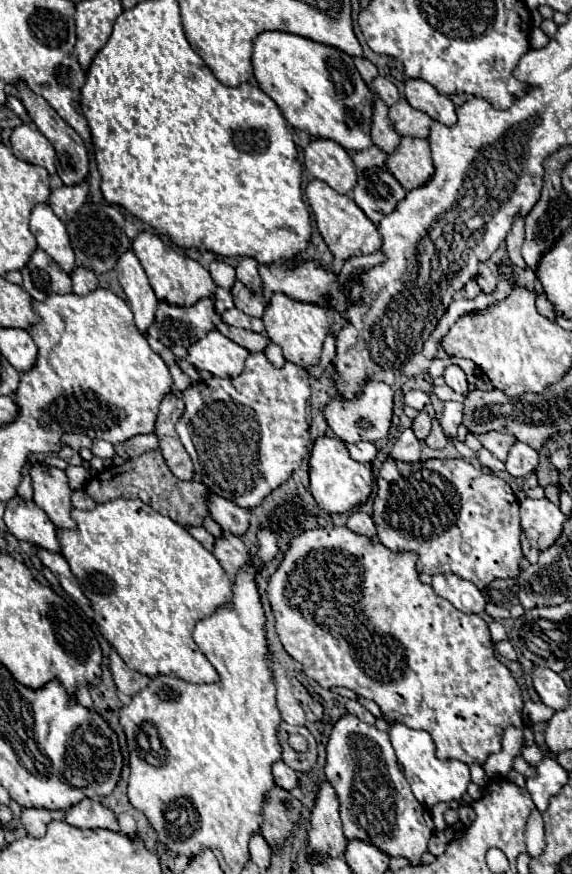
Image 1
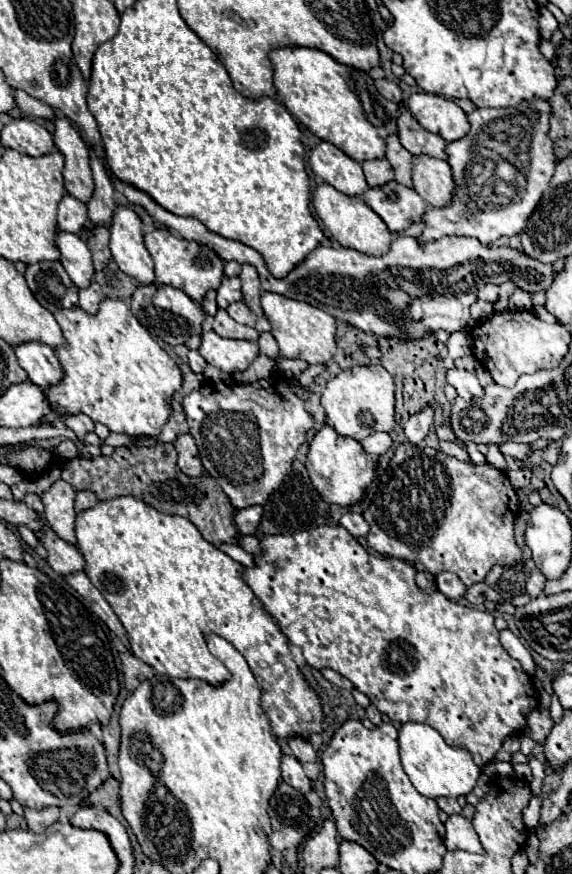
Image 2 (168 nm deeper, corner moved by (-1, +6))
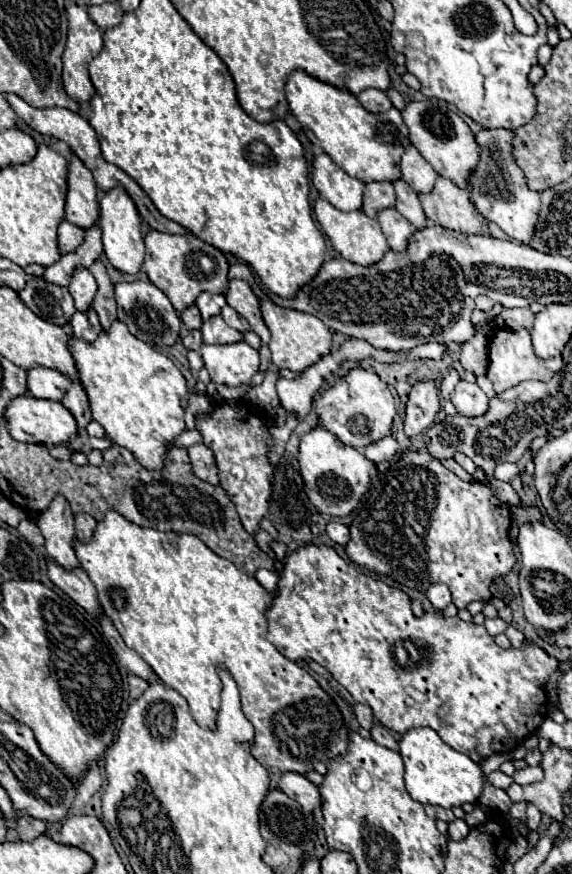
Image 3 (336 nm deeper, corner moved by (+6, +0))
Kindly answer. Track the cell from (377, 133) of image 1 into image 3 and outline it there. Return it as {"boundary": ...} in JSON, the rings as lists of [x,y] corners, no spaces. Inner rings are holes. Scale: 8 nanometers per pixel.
{"boundary":[[[397,179],[393,183],[393,187],[395,187],[395,193],[397,193],[397,205],[395,205],[395,209],[411,223],[411,227],[415,231],[425,229],[427,217],[423,213],[423,207],[419,203],[417,193],[413,193],[413,189],[409,189],[409,185],[405,185],[403,179]]]}

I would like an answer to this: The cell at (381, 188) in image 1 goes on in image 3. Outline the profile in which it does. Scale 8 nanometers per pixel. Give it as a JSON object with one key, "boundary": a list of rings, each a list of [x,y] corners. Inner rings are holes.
{"boundary":[[[383,209],[379,213],[379,219],[383,235],[387,237],[387,243],[393,251],[405,251],[409,237],[413,235],[411,225],[401,217],[401,213],[397,213],[397,209]]]}

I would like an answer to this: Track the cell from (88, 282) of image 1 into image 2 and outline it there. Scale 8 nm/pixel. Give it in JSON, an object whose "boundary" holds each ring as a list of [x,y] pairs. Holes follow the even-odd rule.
{"boundary":[[[92,281],[86,289],[80,289],[78,295],[80,295],[78,305],[84,307],[84,311],[96,311],[96,307],[100,305],[100,299],[104,299],[104,293],[96,281]]]}

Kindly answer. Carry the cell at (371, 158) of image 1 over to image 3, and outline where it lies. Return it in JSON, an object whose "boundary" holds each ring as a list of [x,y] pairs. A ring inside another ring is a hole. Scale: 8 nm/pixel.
{"boundary":[[[367,183],[363,197],[363,213],[377,219],[379,211],[395,207],[395,189],[391,183]]]}

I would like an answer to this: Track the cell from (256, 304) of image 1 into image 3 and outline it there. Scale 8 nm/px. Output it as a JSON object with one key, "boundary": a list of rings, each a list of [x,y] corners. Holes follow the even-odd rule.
{"boundary":[[[201,293],[195,301],[195,305],[201,311],[203,319],[209,319],[213,315],[221,313],[221,307],[225,305],[225,295],[213,295],[213,293]]]}

